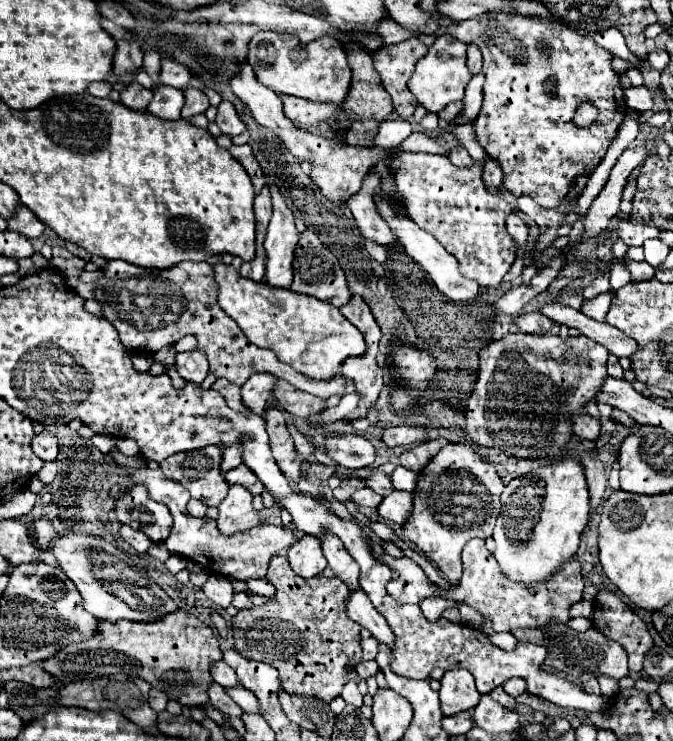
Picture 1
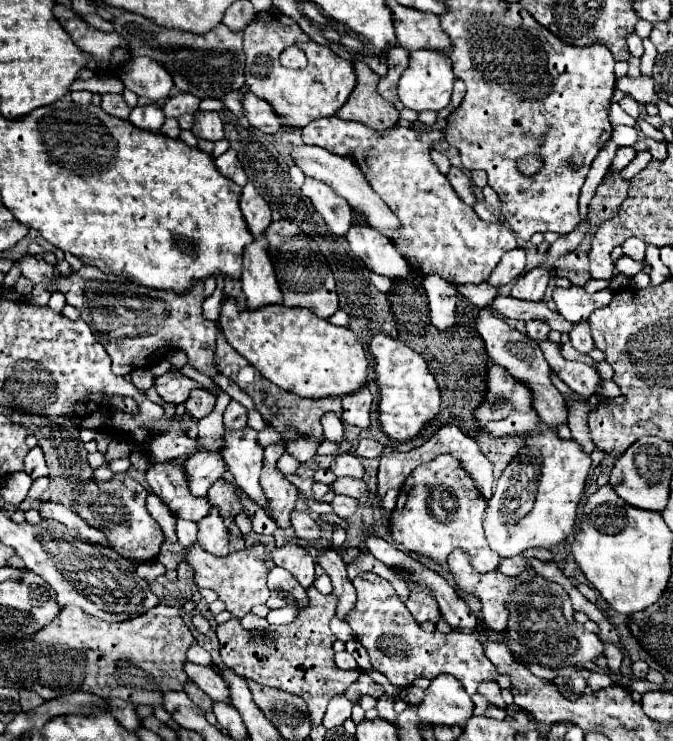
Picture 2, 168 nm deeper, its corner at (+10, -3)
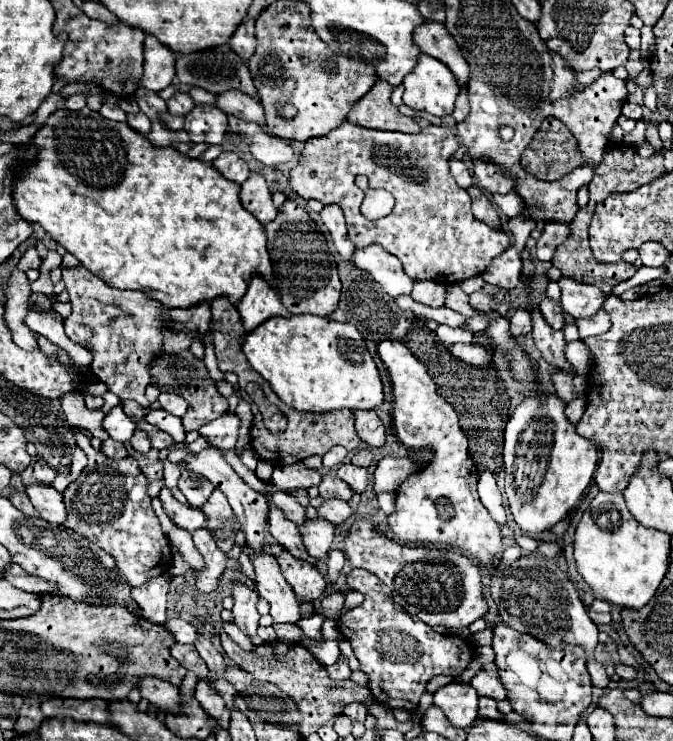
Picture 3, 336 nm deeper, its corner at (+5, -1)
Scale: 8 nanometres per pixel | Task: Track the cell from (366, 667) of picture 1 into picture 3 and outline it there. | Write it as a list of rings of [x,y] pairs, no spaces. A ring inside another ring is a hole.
[[[349,703],[349,705],[345,705],[343,713],[347,717],[351,717],[353,721],[365,721],[365,717],[367,717],[367,709],[363,703]]]

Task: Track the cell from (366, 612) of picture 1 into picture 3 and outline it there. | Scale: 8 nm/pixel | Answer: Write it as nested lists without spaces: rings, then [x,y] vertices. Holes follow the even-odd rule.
[[[309,519],[301,527],[303,543],[305,543],[309,555],[319,557],[319,559],[327,557],[331,541],[333,541],[333,533],[335,533],[335,527],[325,519]]]

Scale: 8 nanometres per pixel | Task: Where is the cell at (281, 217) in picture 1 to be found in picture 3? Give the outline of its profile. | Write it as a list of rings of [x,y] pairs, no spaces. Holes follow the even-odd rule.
[[[261,275],[251,277],[249,289],[243,295],[243,301],[237,305],[237,309],[241,313],[245,331],[255,329],[257,325],[261,325],[265,319],[269,319],[273,315],[281,315],[281,317],[291,315],[285,309],[279,293]]]

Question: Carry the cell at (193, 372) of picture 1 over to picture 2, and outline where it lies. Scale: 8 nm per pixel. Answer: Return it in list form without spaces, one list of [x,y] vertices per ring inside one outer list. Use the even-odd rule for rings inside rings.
[[[166,373],[166,375],[162,375],[162,377],[156,379],[154,387],[156,387],[158,395],[160,395],[166,403],[178,407],[180,403],[186,403],[190,391],[196,389],[198,383],[192,381],[192,379],[188,379],[188,377],[182,375],[182,373]]]

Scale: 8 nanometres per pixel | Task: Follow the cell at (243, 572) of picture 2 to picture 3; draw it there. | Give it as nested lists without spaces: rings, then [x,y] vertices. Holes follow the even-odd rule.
[[[241,581],[231,583],[231,597],[233,597],[233,621],[235,625],[249,637],[253,645],[263,643],[257,634],[259,617],[256,607],[259,601],[259,593],[255,587],[245,585]]]

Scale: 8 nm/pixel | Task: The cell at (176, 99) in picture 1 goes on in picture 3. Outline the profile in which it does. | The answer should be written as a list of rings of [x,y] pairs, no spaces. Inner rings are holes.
[[[145,113],[129,115],[129,117],[127,117],[127,123],[129,123],[135,131],[139,131],[139,133],[143,133],[143,135],[147,135],[147,133],[151,131],[151,121],[147,119],[147,115],[145,115]]]

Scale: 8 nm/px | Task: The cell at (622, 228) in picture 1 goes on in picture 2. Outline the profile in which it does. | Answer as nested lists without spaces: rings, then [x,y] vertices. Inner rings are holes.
[[[628,239],[628,243],[624,243],[624,255],[632,257],[634,261],[644,261],[646,255],[646,243],[640,239]]]

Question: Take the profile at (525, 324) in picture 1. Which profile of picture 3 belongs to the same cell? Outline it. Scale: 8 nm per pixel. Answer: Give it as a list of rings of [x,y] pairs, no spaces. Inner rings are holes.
[[[543,299],[543,301],[539,303],[539,309],[541,309],[541,315],[545,317],[545,321],[547,321],[553,329],[563,329],[563,325],[565,325],[565,315],[563,315],[563,309],[561,309],[559,301]]]

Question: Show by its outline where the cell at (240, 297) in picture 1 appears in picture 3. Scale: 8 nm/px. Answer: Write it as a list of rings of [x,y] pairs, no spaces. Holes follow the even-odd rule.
[[[309,313],[291,317],[269,317],[259,327],[245,333],[241,349],[245,349],[249,365],[271,383],[275,393],[299,411],[323,413],[333,409],[375,409],[383,401],[383,385],[375,361],[365,347],[365,339],[351,323],[337,323],[329,317]]]

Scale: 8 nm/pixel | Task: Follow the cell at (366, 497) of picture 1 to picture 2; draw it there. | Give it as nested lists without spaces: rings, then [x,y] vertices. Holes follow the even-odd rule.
[[[336,495],[330,505],[332,505],[332,511],[342,519],[348,519],[358,509],[358,501],[356,499],[348,499],[348,497],[342,497],[342,495]]]

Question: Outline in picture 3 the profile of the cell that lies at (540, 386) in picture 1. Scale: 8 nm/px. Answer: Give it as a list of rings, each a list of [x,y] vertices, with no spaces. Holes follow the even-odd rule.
[[[601,309],[597,315],[585,317],[585,319],[577,319],[575,323],[577,323],[577,327],[579,327],[579,337],[581,337],[581,339],[591,337],[591,335],[599,335],[599,333],[605,333],[605,331],[611,327],[609,315],[607,315],[603,309]]]

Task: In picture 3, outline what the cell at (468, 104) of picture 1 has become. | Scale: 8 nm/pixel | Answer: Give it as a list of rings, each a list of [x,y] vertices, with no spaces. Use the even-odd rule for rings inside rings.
[[[343,121],[337,129],[333,129],[333,133],[327,133],[325,137],[311,137],[305,143],[305,161],[291,171],[289,183],[293,191],[297,191],[303,199],[317,199],[323,205],[337,203],[345,213],[349,239],[355,243],[355,247],[379,243],[403,263],[403,269],[411,279],[431,279],[451,285],[481,275],[489,267],[489,261],[493,261],[499,253],[505,253],[505,249],[511,247],[511,237],[507,233],[501,233],[499,229],[493,229],[473,217],[467,191],[461,189],[449,175],[449,159],[457,151],[457,147],[459,141],[455,139],[455,133],[445,127],[429,125],[415,135],[409,135],[401,131],[367,129]],[[359,173],[369,179],[369,187],[385,189],[395,197],[395,207],[387,217],[379,221],[369,221],[361,215],[359,207],[363,201],[363,191],[355,185],[355,177]]]

